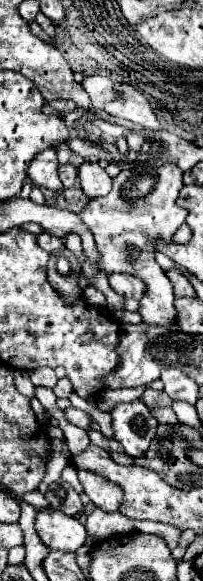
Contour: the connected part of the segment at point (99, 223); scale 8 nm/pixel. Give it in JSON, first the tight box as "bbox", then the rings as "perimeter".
{"bbox":[79,165,187,327],"perimeter":[[[163,165],[153,177],[153,187],[147,195],[135,193],[135,175],[131,171],[121,171],[113,179],[113,189],[105,197],[89,199],[89,203],[81,209],[79,219],[89,227],[95,237],[97,247],[97,267],[103,273],[129,273],[139,277],[147,285],[147,293],[139,301],[139,315],[147,325],[163,325],[173,327],[175,307],[173,307],[173,289],[165,271],[155,261],[155,243],[171,241],[177,227],[185,221],[187,211],[177,205],[183,171],[175,165]]]}

